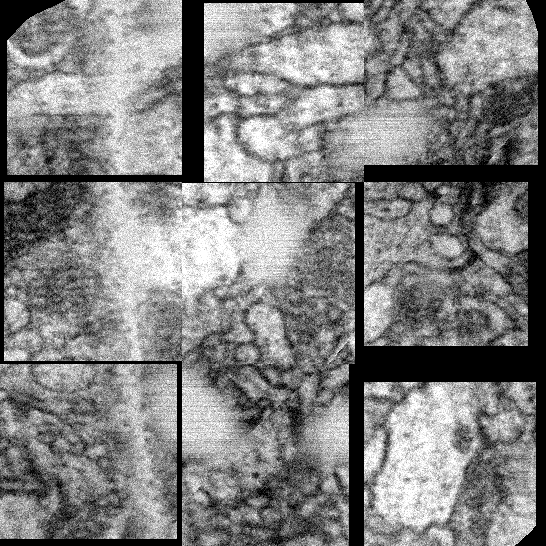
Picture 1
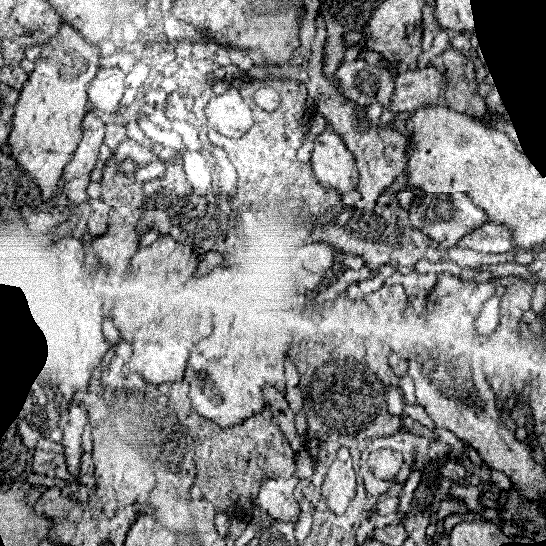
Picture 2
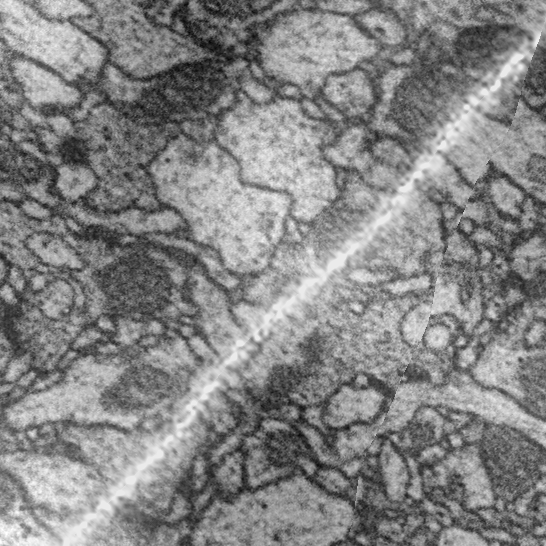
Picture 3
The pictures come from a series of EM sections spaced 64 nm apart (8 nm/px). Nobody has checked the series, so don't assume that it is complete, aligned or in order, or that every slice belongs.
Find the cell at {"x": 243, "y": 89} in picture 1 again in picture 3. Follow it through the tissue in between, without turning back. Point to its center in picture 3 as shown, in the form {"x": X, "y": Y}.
{"x": 354, "y": 94}

